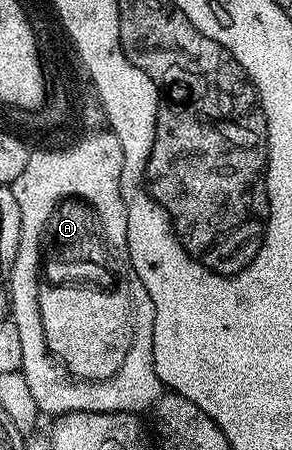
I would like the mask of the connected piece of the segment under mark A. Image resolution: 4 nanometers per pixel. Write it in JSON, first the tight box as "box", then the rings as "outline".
{"box":[35,194,137,298],"outline":[[[77,194],[67,196],[55,202],[39,226],[35,292],[43,298],[53,290],[123,290],[117,284],[131,284],[137,277],[127,242],[117,242],[117,230],[105,230],[109,226],[103,226],[103,216],[93,202],[75,200]]]}

